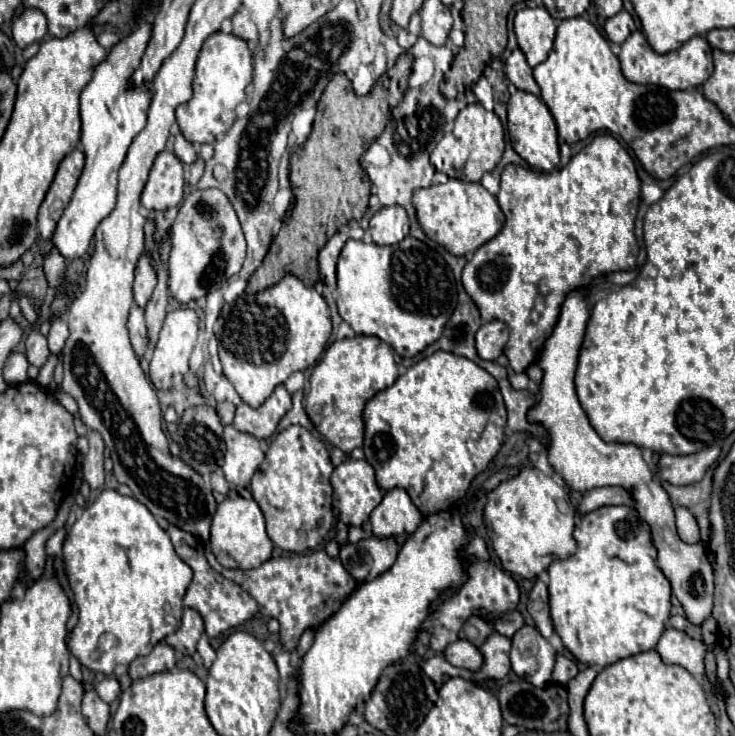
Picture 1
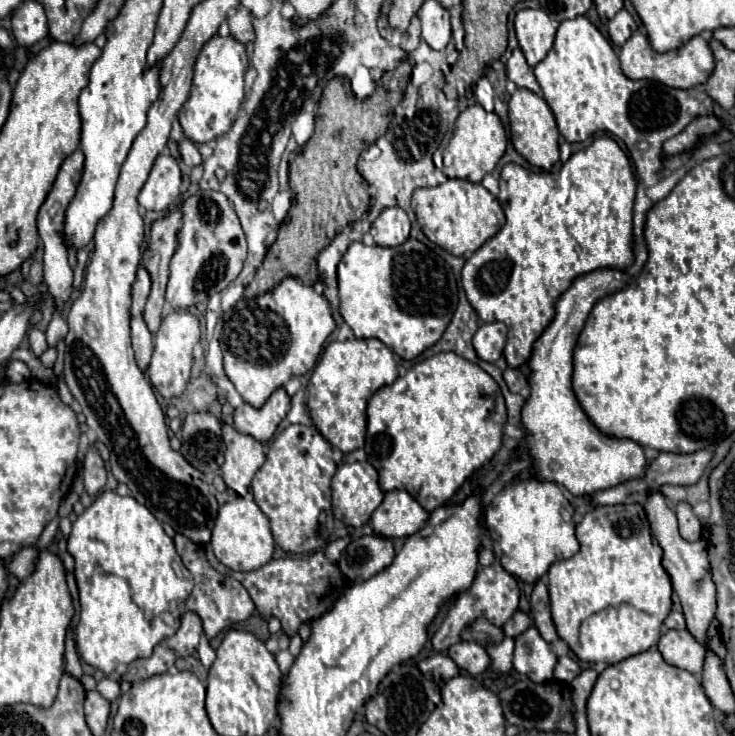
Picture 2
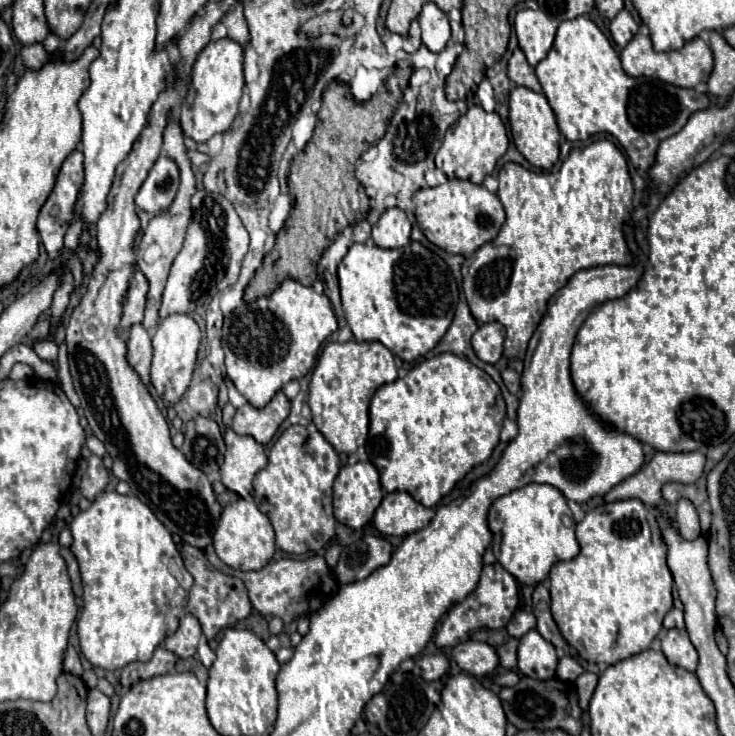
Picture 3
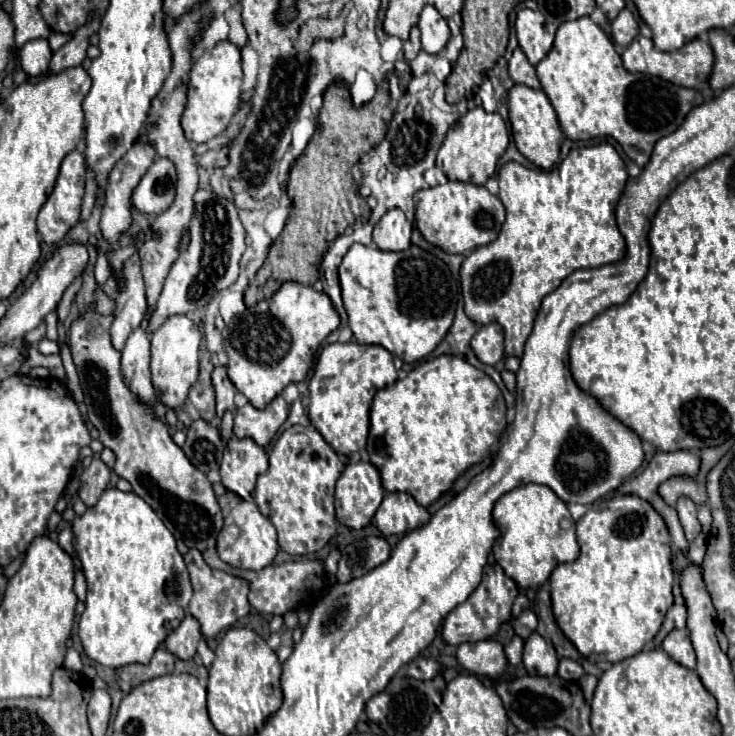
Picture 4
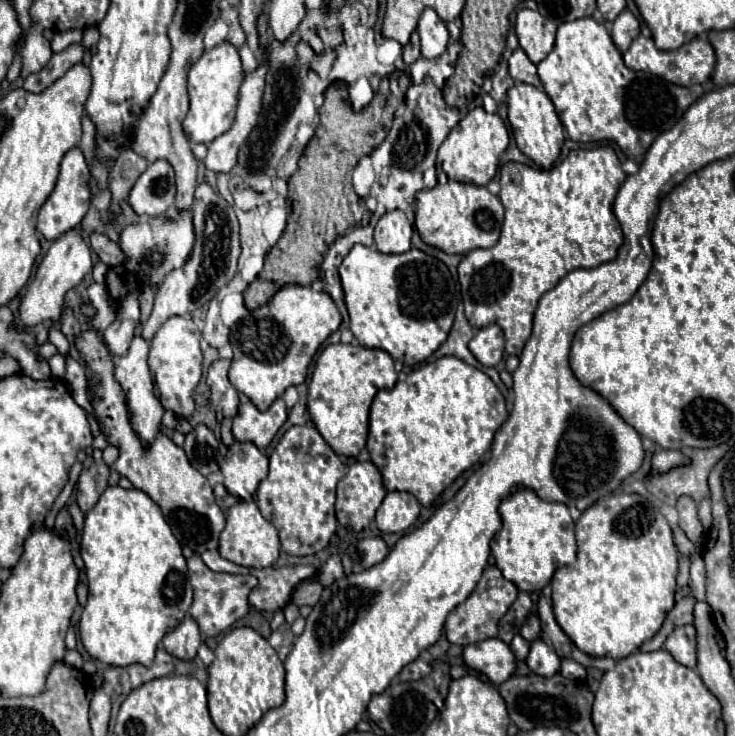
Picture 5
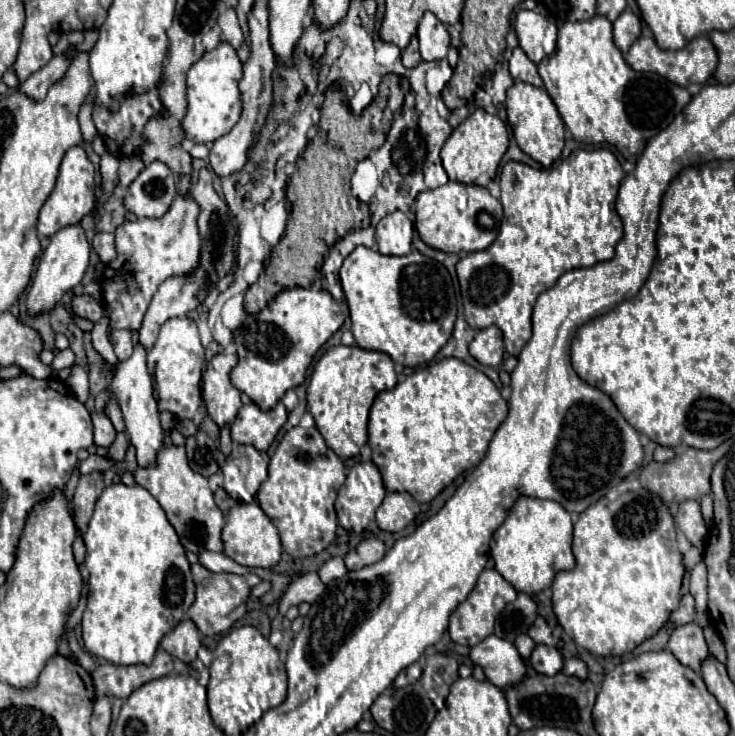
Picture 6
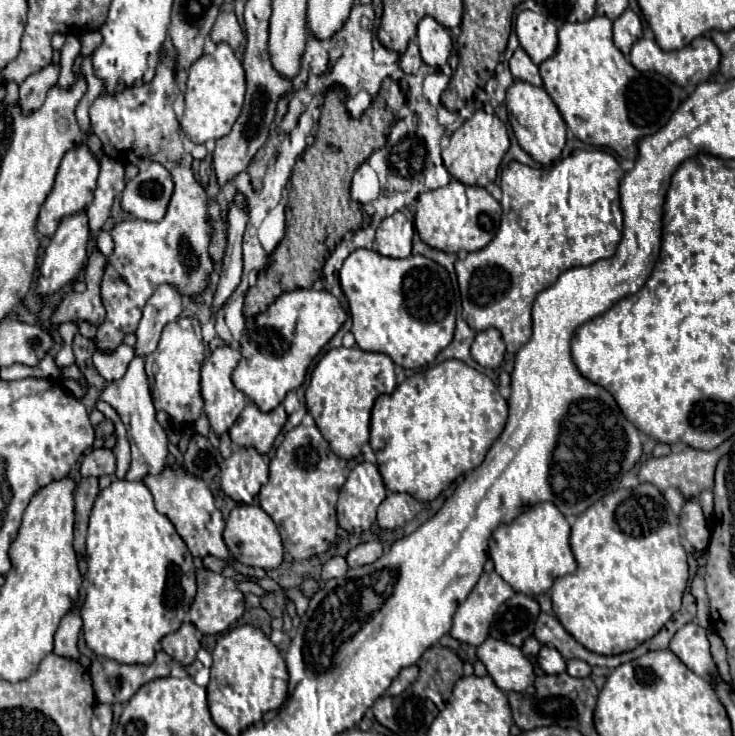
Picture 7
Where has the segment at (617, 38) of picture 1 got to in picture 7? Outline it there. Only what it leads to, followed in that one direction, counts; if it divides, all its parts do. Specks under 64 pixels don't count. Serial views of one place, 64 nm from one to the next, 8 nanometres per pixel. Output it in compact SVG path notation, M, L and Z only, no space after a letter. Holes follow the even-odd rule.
M628 8L628 10L624 10L624 14L620 18L614 20L614 44L628 58L632 44L640 38L642 38L642 22Z

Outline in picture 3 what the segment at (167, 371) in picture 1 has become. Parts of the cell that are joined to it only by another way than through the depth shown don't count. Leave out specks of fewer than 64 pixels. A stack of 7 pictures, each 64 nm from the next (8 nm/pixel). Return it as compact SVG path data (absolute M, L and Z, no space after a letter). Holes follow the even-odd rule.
M170 314L158 324L152 336L152 348L154 348L152 386L164 402L176 404L182 398L182 394L188 390L196 366L198 346L200 346L200 328L194 322L194 318L190 318L188 314Z

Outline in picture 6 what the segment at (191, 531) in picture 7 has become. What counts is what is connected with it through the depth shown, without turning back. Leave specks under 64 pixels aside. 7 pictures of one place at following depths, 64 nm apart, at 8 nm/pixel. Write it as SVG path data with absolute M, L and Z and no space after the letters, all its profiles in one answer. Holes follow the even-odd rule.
M130 446L126 460L122 464L116 464L114 470L116 472L126 472L126 470L134 472L136 484L144 486L158 500L158 504L166 512L170 524L174 526L174 530L180 536L180 542L184 544L186 550L190 550L194 554L200 554L204 550L212 550L212 552L224 550L224 544L220 538L222 528L224 528L224 516L222 516L220 508L214 504L214 496L212 496L212 490L208 488L208 480L190 470L184 448L164 446L158 454L156 468L140 468L136 464L134 450Z

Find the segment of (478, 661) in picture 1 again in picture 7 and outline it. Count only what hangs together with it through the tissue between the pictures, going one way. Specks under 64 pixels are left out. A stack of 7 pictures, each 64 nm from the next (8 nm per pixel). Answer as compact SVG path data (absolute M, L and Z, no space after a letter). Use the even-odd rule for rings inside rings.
M488 638L478 646L478 658L484 662L488 674L504 692L534 694L534 666L522 654L520 648L508 646L508 642L496 642Z

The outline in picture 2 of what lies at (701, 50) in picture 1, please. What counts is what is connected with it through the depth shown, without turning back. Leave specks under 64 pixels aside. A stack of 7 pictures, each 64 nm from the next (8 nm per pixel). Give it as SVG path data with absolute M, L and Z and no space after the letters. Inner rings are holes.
M636 32L622 46L620 64L622 64L624 74L632 80L646 78L646 80L658 80L658 82L662 82L670 88L694 88L698 84L704 84L710 78L710 74L714 70L714 56L712 56L712 50L710 50L708 42L702 36L694 36L688 44L684 44L678 50L670 50L670 52L660 54L650 46L646 36Z

